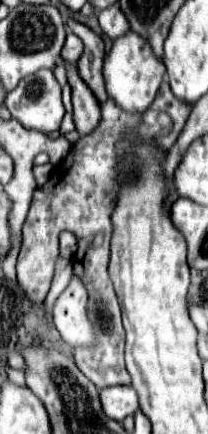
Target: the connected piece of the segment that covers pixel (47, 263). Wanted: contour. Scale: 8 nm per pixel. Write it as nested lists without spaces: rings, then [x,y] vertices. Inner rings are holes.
[[[168,81],[160,85],[160,91],[152,105],[146,109],[146,113],[134,117],[120,109],[112,99],[102,103],[102,121],[96,127],[94,133],[80,137],[68,157],[58,163],[52,169],[52,175],[46,185],[38,187],[34,191],[34,199],[24,223],[24,237],[22,237],[22,249],[18,255],[16,271],[18,281],[26,289],[28,297],[36,303],[46,299],[46,293],[50,289],[54,263],[58,257],[58,235],[64,229],[70,229],[76,233],[78,239],[78,251],[76,251],[76,273],[82,277],[86,289],[88,289],[88,317],[94,325],[96,333],[96,345],[94,347],[78,347],[74,351],[78,369],[98,387],[110,387],[110,385],[130,385],[130,375],[124,365],[124,327],[120,319],[120,305],[114,293],[114,287],[110,285],[106,267],[108,267],[108,253],[110,253],[110,235],[112,235],[112,223],[110,213],[116,205],[116,195],[120,189],[118,173],[120,173],[120,161],[114,153],[114,143],[118,137],[134,129],[138,137],[150,139],[154,137],[162,149],[170,149],[174,141],[178,139],[188,115],[192,111],[192,105],[184,105],[174,97]]]

